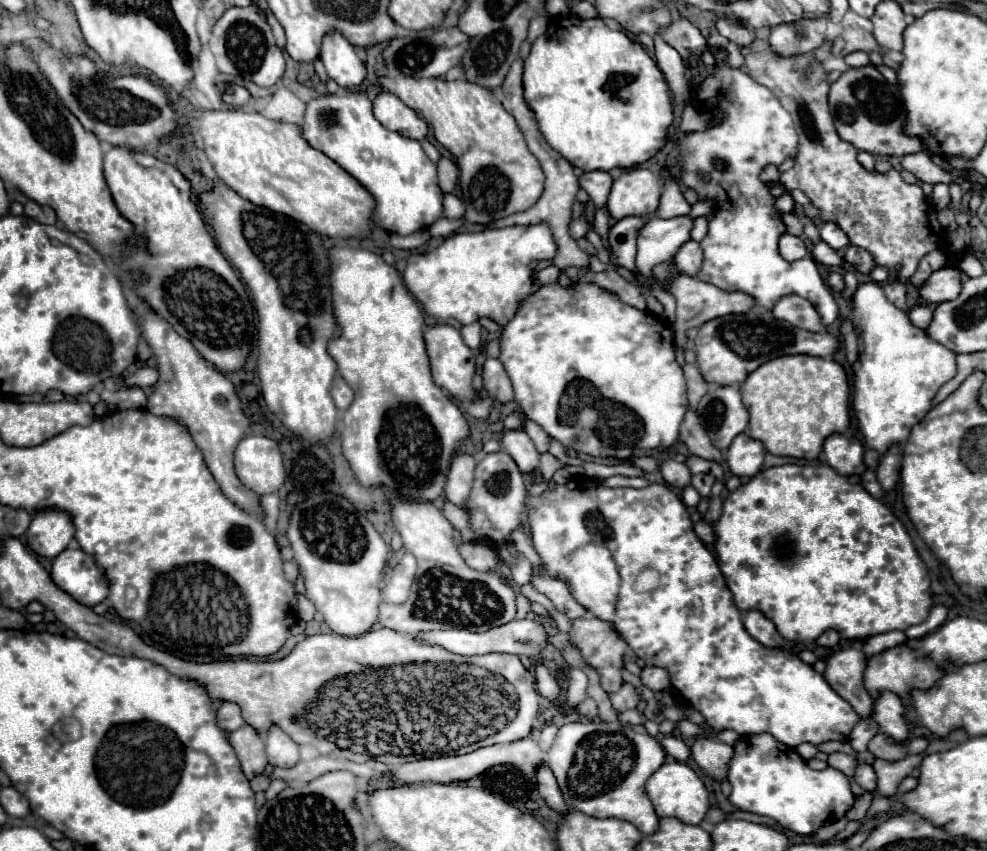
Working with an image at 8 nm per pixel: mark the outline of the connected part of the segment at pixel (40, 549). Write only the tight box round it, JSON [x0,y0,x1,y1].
[26,509,74,559]

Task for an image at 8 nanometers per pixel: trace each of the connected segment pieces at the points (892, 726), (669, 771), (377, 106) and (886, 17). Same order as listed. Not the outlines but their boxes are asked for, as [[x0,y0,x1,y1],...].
[[872,691,910,743],[646,761,710,825],[374,91,428,141],[872,1,906,51]]

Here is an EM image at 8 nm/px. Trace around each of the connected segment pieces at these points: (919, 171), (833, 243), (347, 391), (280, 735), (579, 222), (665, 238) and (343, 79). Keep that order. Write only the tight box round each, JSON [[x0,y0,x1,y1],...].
[[902,151,952,185],[820,221,850,251],[330,375,354,411],[266,725,300,767],[570,217,590,241],[636,217,692,275],[320,33,366,89]]

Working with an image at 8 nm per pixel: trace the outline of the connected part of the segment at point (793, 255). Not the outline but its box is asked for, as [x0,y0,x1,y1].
[780,233,808,261]

